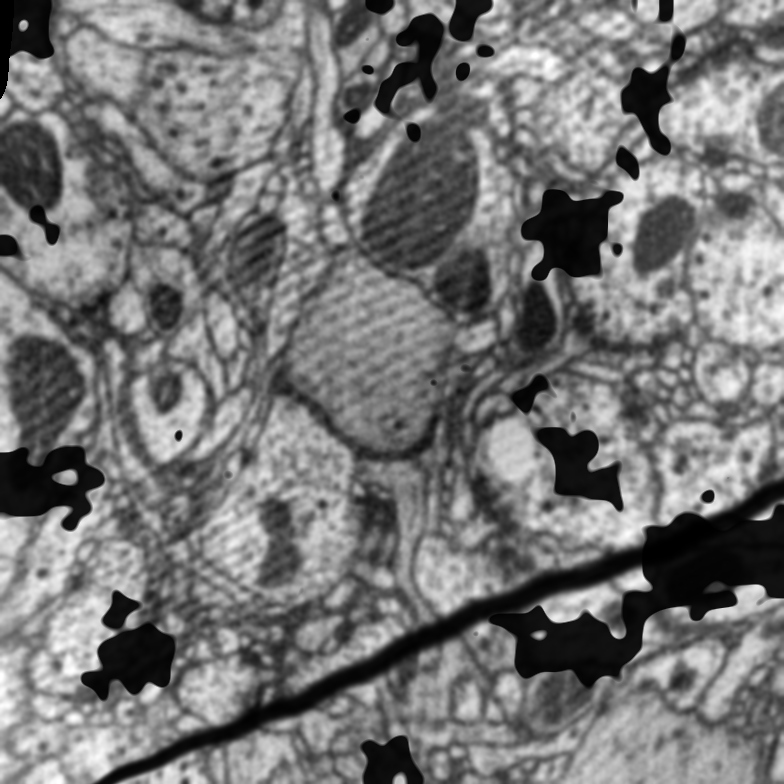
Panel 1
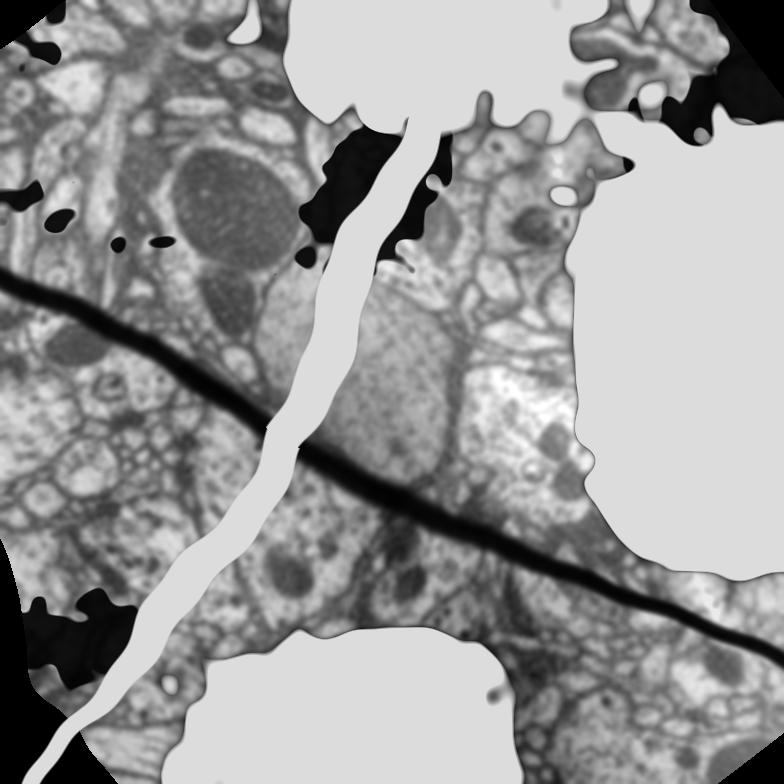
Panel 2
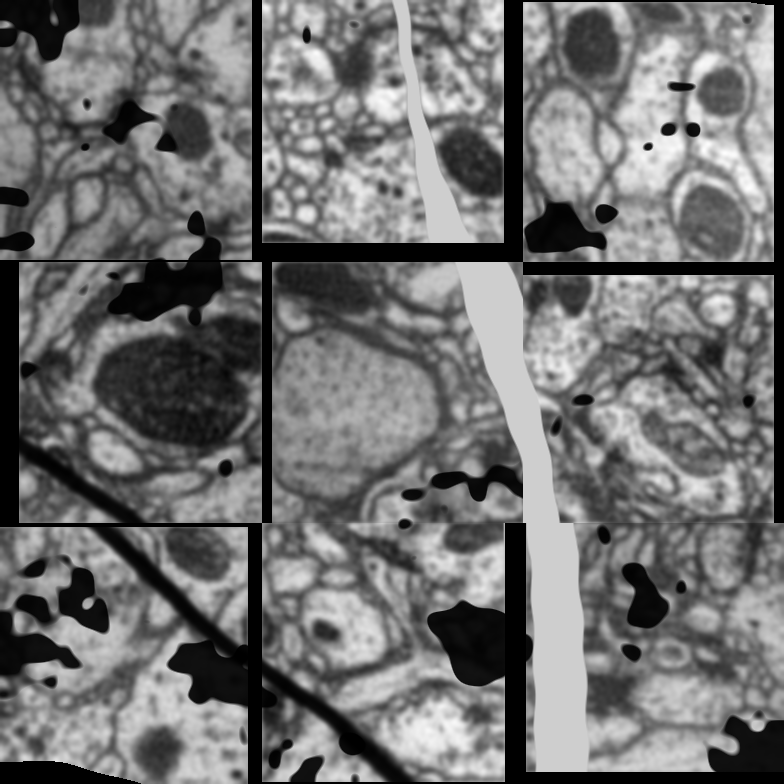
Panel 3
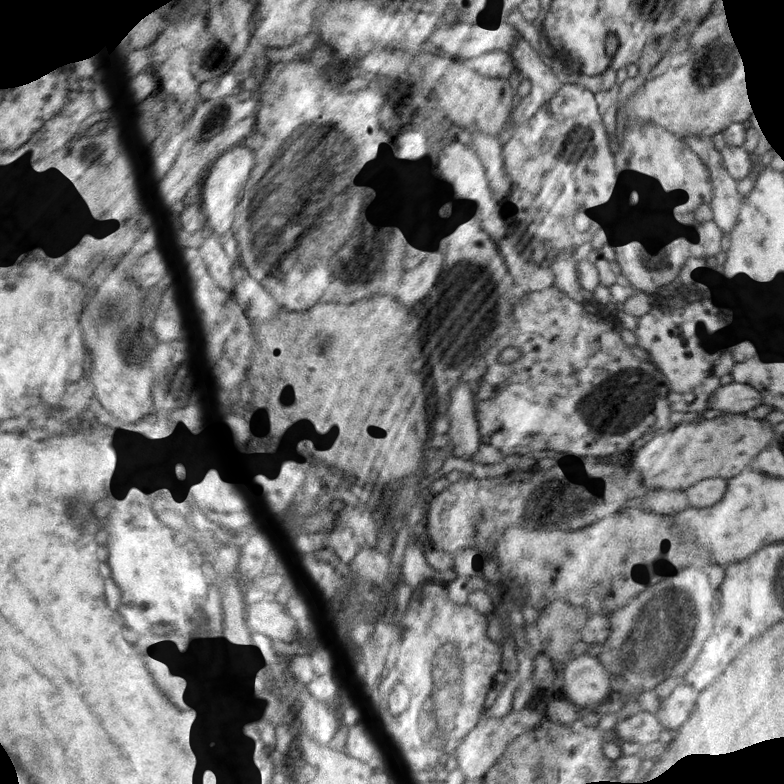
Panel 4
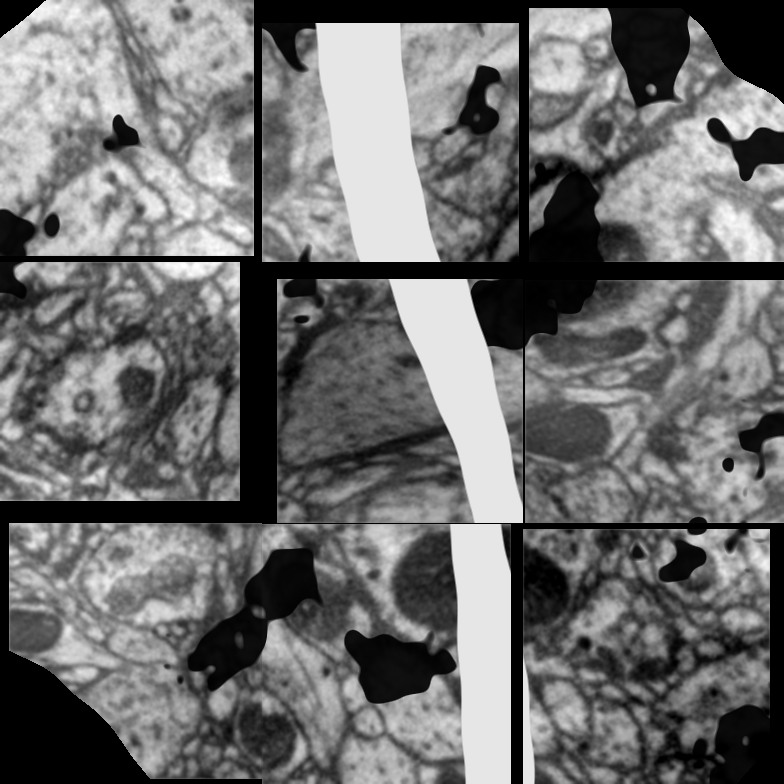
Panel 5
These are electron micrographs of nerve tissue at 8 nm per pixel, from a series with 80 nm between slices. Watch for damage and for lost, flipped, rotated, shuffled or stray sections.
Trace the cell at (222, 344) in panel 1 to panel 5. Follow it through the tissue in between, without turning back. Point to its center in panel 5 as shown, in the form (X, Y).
(235, 277)

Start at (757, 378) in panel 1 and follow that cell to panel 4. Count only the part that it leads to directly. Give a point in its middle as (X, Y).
(706, 240)

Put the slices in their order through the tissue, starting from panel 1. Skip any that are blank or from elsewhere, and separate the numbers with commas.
1, 2, 3, 4, 5

